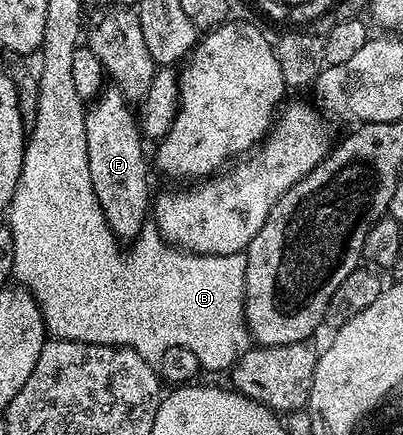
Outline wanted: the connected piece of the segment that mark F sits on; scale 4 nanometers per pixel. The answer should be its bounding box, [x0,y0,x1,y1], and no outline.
[85,87,151,243]

